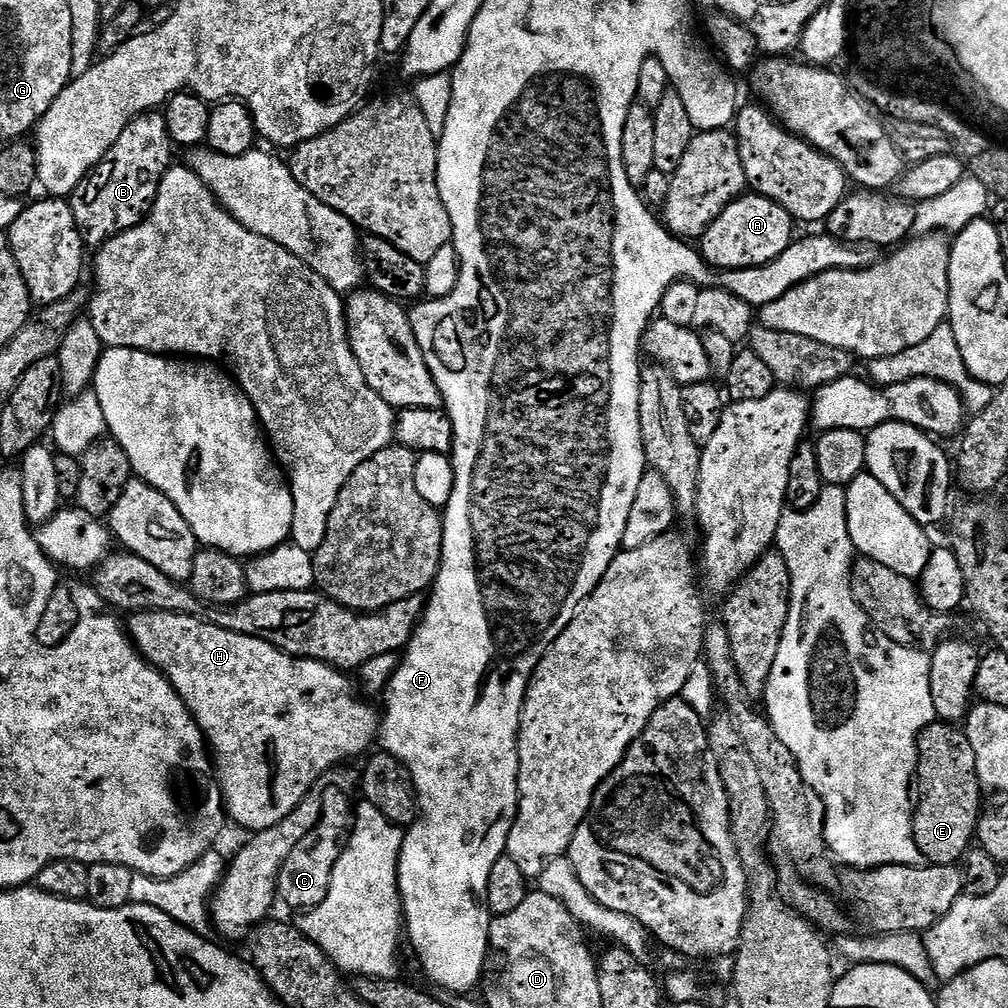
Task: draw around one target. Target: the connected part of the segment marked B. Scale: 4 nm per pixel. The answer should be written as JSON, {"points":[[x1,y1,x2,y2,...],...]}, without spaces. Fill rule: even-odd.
{"points":[[153,110,142,116,136,116,126,126,126,130,122,130,118,142,114,142,114,146,110,146,110,150,105,154,104,161,92,169,92,175,70,197,78,234,89,249,99,250,108,240,138,226,148,217,156,201,158,186,168,173,168,169,173,167,172,151,174,151,174,145,166,130,163,111]]}

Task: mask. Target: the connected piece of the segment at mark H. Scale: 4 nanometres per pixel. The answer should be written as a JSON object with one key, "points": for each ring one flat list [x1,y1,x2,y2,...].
{"points":[[133,612,127,617,126,631,141,656,163,674,174,686,174,690,182,698,182,702,196,719,200,733,210,749,210,760,214,765,214,780,220,790,220,798,224,802,224,810,229,821,232,820,248,834,262,830,270,830,270,826,278,826,286,814,293,812,306,798,308,793,317,787,316,779,327,777,328,773,339,769,343,760,352,760,355,756,363,757,368,747,377,743,380,734,381,713,371,708,367,699,358,695,357,689,347,680,345,673,338,668,331,668,317,660,301,660,298,656,287,656,282,650,270,646,270,642,262,642,258,638,250,638,246,634,234,634,230,630,222,630,218,625,204,618,170,614,169,612]]}

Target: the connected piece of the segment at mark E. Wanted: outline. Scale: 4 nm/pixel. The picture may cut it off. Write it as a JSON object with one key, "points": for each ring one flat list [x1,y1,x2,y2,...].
{"points":[[933,722,928,728,920,731,920,737,916,739,916,774,914,777,914,811,912,813,912,833,914,834,914,842,918,846,918,850,924,855,925,861,930,864,955,864,959,865,963,861,964,855,968,849,973,847,976,839,976,827,980,821,980,813,982,811,982,803,980,804,980,796,982,797,982,789,980,787,980,779,976,773,976,759,974,758,974,746,970,746,970,738,967,731,963,727,955,724,945,724,943,722]]}

